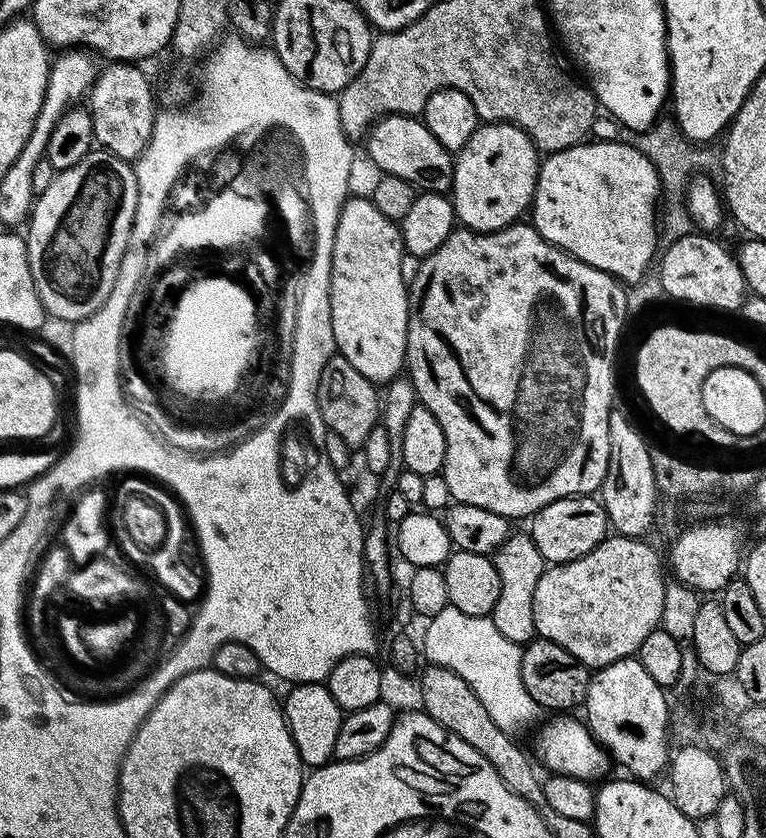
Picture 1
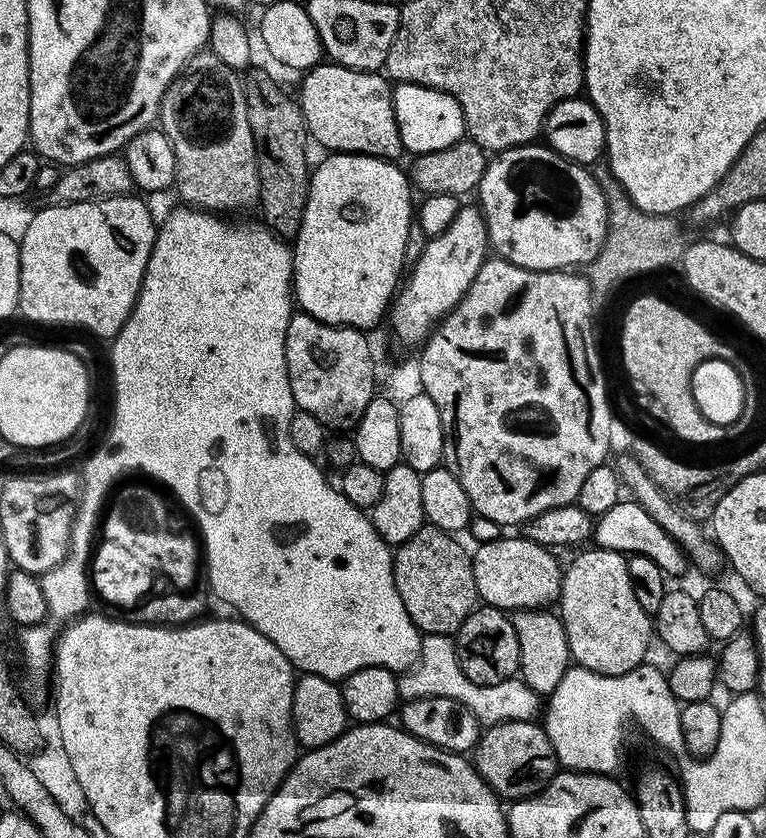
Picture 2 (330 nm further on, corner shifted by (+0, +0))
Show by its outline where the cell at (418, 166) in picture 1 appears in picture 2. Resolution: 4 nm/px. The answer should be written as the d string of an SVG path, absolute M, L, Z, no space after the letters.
M321 62L315 68L307 69L303 73L304 81L300 84L298 103L304 121L308 123L309 137L328 148L324 150L332 154L351 152L357 156L379 156L381 160L395 161L396 155L404 152L404 143L398 134L398 122L394 118L393 85L380 75L379 71L359 72L331 62Z

